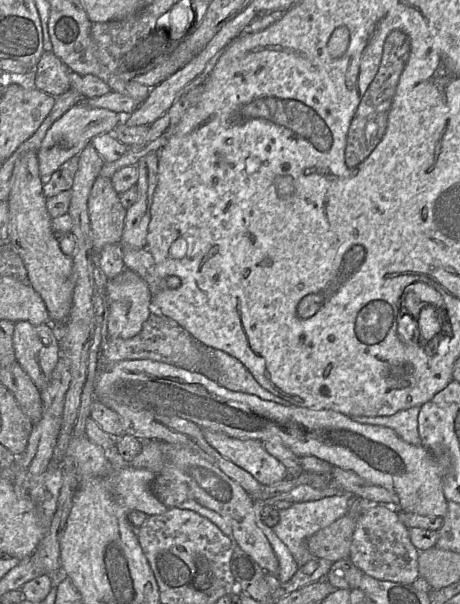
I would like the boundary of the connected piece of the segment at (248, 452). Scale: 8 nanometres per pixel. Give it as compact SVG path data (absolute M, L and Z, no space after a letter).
M211 430L202 431L209 445L250 473L262 485L272 485L284 480L287 468L265 450L261 441L236 439Z

